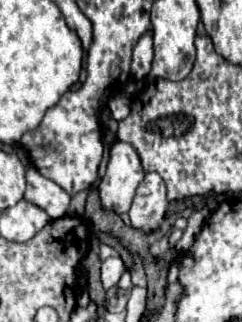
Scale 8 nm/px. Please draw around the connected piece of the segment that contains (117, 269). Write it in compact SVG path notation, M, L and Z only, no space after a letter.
M120 256L104 260L104 262L102 262L102 276L100 276L104 290L108 290L108 288L116 286L124 270L126 270L126 268L124 268L124 262L122 262L122 258L120 258Z

